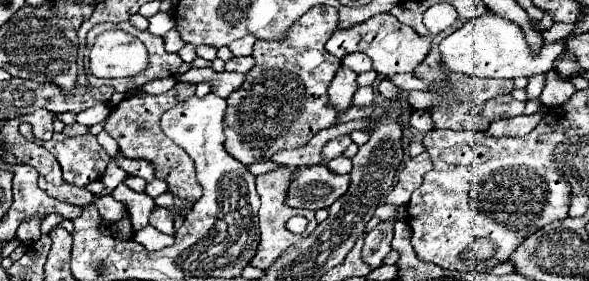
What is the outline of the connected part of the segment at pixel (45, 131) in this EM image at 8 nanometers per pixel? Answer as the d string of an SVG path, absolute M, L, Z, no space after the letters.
M38 109L38 111L34 111L34 113L22 115L22 119L32 125L36 139L50 139L50 137L52 137L52 133L54 133L54 131L52 131L52 119L54 119L54 115L52 115L50 111Z

